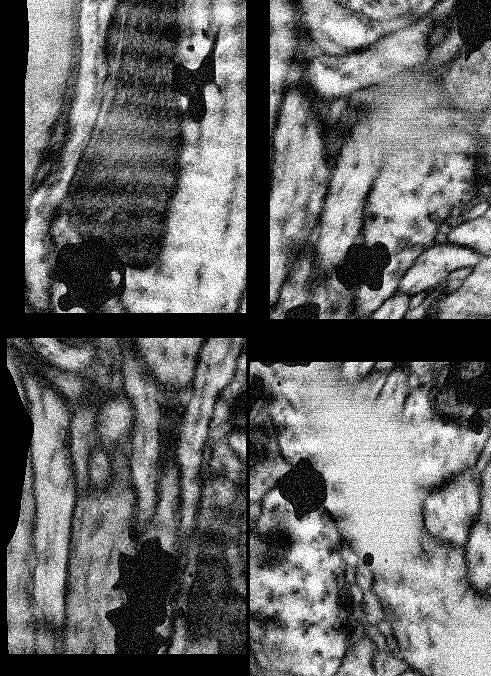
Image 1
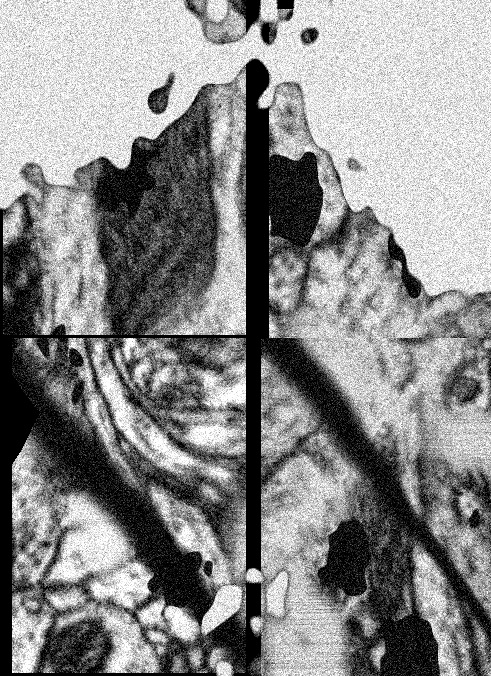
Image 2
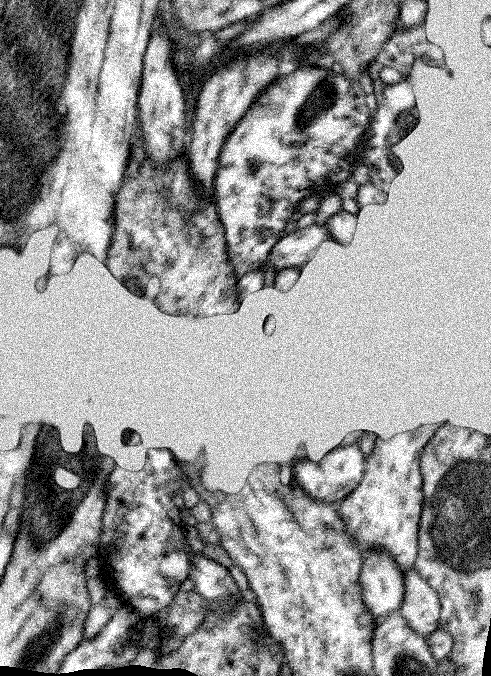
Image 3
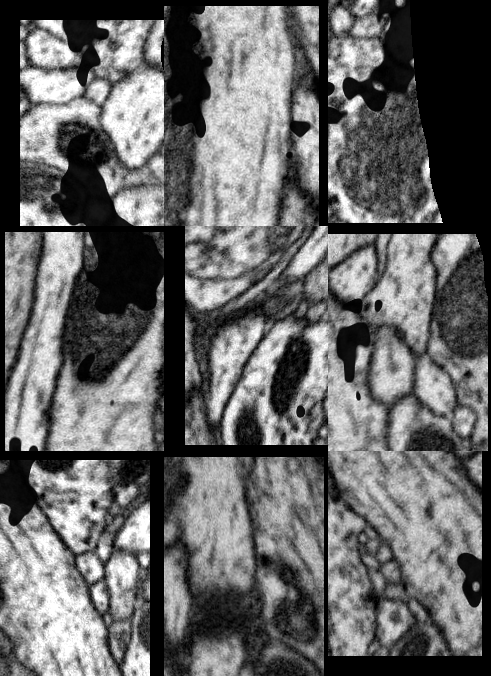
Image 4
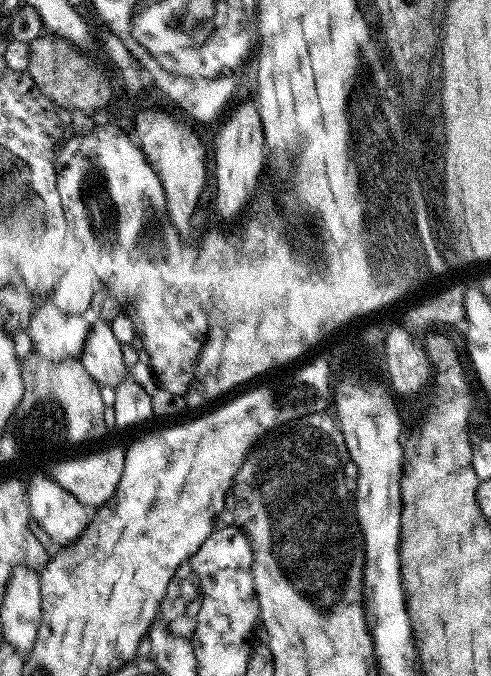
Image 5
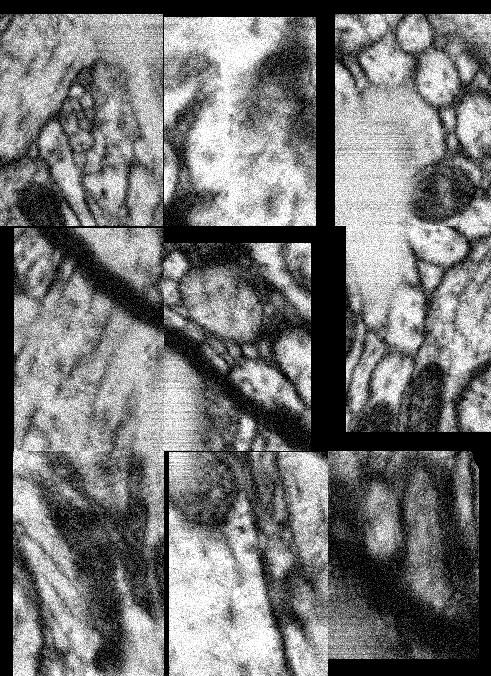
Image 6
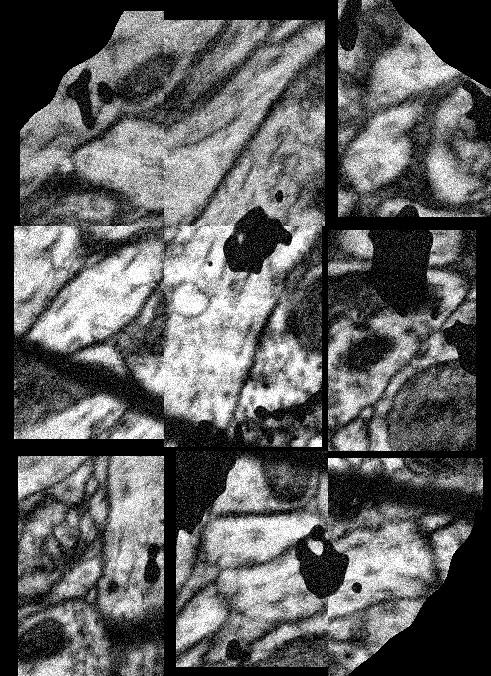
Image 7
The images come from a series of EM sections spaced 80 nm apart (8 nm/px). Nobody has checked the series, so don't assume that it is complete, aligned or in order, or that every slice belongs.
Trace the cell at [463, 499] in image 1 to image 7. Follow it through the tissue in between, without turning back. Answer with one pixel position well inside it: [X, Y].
[244, 539]

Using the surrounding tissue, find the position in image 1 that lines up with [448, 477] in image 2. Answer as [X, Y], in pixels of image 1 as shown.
[106, 427]

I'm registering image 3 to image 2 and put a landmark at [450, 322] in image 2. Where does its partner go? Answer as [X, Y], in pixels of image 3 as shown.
[219, 615]

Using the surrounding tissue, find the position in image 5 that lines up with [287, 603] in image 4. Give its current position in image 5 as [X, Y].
[296, 382]

